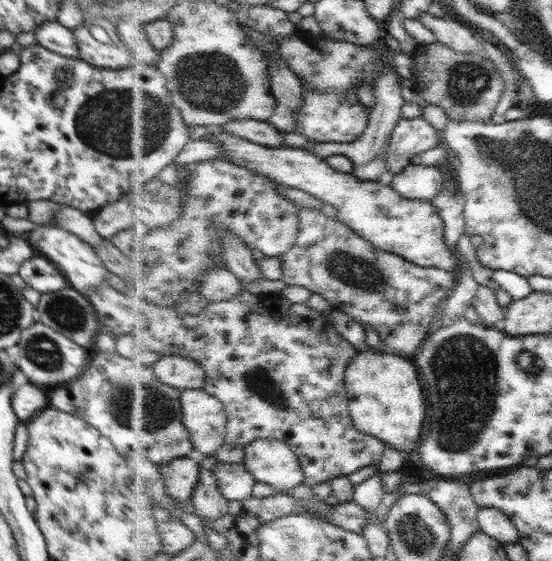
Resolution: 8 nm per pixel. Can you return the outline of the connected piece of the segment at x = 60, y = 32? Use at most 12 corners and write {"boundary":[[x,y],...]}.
{"boundary":[[46,21],[34,30],[37,44],[78,59],[72,29]]}

